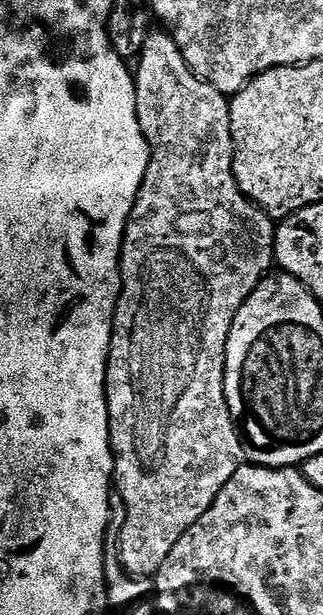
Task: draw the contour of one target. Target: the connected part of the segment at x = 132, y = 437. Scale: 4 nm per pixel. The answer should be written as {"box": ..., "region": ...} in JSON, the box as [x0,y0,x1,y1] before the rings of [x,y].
{"box":[106,32,275,579],"region":[[[152,32],[136,59],[136,102],[138,119],[144,136],[150,142],[150,163],[144,176],[144,184],[138,193],[138,203],[130,214],[126,225],[126,240],[122,243],[122,294],[114,313],[114,331],[110,345],[110,359],[106,365],[106,399],[110,413],[110,447],[114,450],[114,481],[116,494],[126,505],[126,519],[122,522],[122,543],[116,546],[122,555],[122,568],[132,578],[153,579],[158,569],[168,560],[168,552],[176,548],[180,536],[208,512],[216,496],[232,480],[238,467],[244,462],[244,439],[230,415],[224,392],[224,372],[226,371],[226,341],[234,327],[236,312],[248,300],[268,271],[275,265],[274,231],[275,223],[270,215],[255,206],[234,178],[234,133],[230,123],[230,104],[227,95],[220,93],[211,82],[206,82],[194,73],[194,69],[184,60],[174,37],[168,32]]]}

